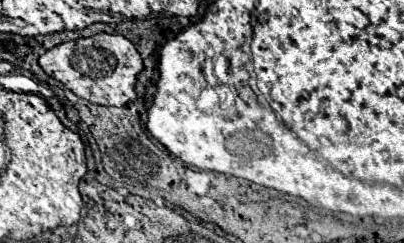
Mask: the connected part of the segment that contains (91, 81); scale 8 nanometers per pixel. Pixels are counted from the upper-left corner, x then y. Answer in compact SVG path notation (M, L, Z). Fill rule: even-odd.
M97 33L89 39L75 39L61 43L39 57L41 69L53 79L61 81L75 95L87 99L95 105L127 105L137 99L135 83L137 75L145 69L143 59L135 45L123 35Z

